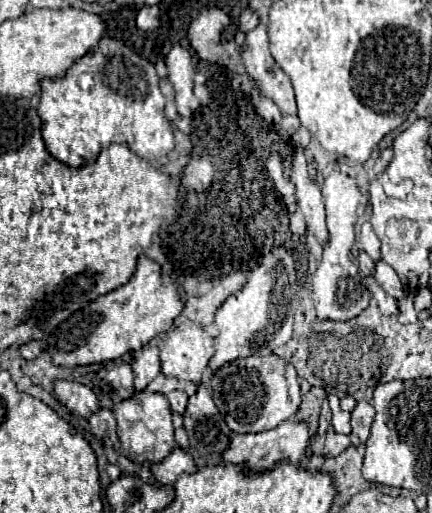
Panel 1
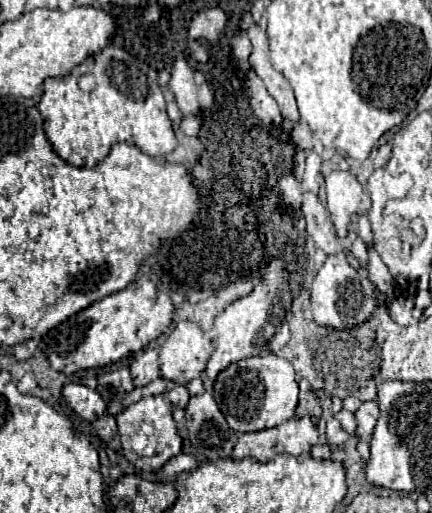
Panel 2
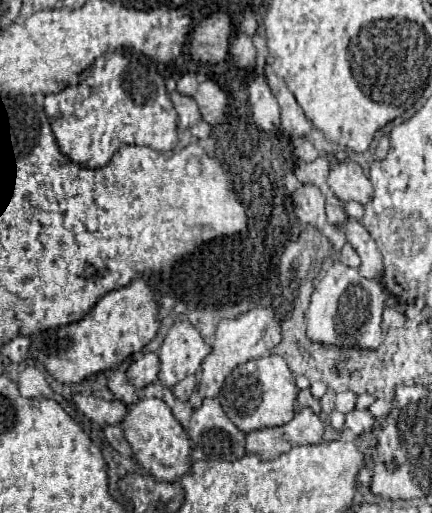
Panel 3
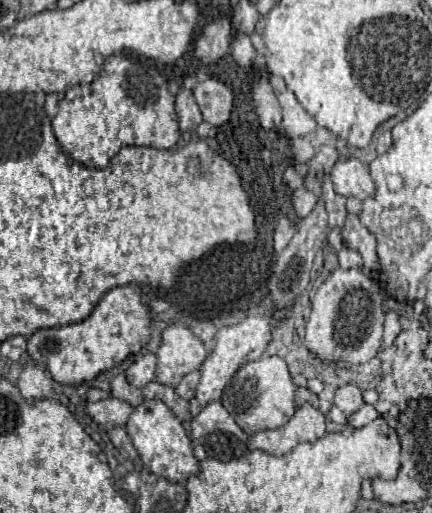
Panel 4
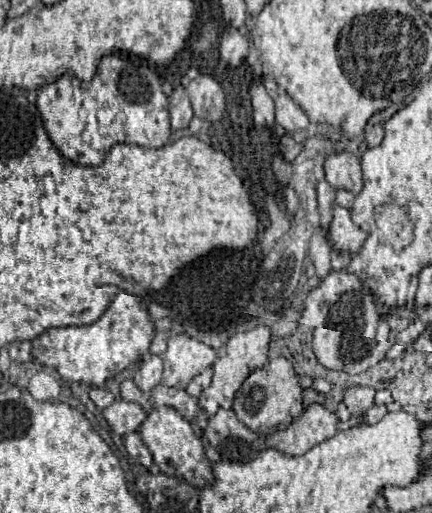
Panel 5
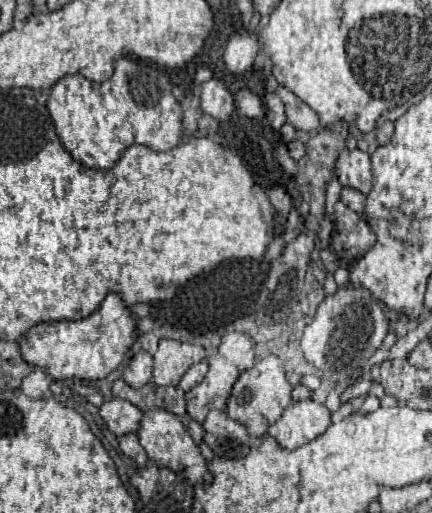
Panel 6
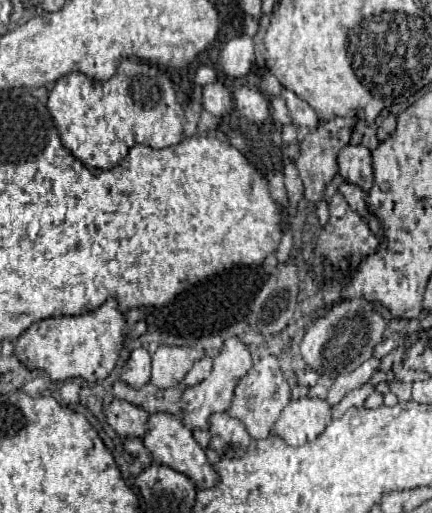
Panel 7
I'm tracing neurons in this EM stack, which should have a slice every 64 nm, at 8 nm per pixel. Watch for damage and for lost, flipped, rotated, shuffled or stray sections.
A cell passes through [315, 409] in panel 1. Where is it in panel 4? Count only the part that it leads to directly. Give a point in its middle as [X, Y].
[305, 396]

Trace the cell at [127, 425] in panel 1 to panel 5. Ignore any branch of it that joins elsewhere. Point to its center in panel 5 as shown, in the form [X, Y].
[177, 451]

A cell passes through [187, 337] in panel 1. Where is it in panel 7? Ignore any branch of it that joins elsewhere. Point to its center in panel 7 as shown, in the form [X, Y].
[170, 366]

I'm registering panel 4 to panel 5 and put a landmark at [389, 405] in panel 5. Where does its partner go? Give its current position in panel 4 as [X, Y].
[380, 402]

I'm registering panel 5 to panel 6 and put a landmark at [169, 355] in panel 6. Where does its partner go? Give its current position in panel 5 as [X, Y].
[178, 358]

